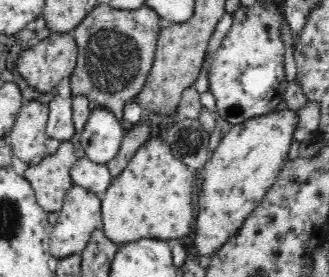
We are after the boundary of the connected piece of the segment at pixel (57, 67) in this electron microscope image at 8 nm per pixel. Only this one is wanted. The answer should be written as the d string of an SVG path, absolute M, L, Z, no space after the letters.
M52 32L47 38L43 38L31 44L17 59L17 71L39 93L49 93L53 87L59 86L62 79L70 77L76 67L78 48L71 33L57 34Z

